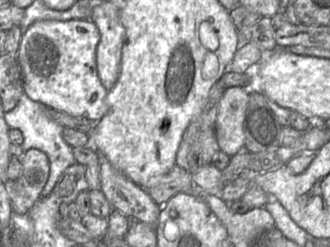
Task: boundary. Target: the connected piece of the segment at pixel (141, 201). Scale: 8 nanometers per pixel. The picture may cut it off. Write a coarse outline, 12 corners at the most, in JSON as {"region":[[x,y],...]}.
{"region":[[98,151],[101,191],[116,210],[153,228],[162,206]]}

